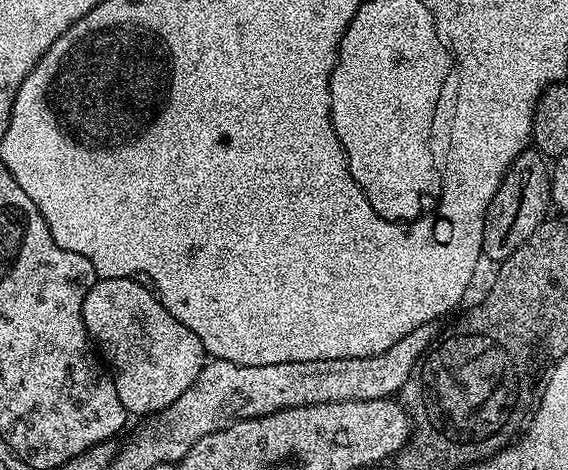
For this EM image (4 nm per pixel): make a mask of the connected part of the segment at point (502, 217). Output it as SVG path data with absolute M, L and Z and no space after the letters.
M527 148L508 168L483 219L481 255L487 261L489 259L493 264L501 264L508 260L510 254L522 246L541 222L547 219L551 205L551 177L547 163L544 163L546 160L541 153Z

